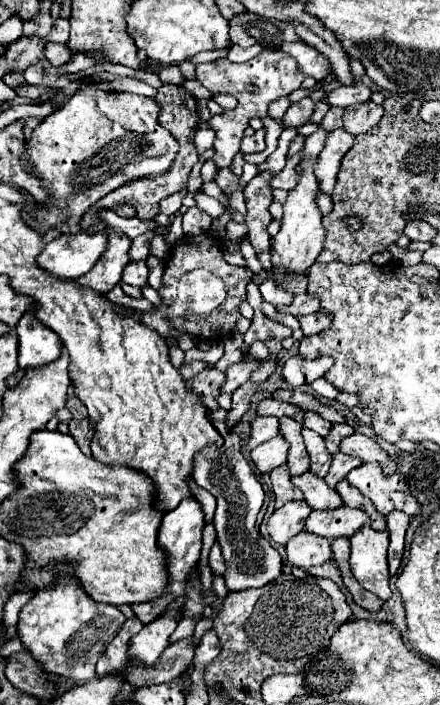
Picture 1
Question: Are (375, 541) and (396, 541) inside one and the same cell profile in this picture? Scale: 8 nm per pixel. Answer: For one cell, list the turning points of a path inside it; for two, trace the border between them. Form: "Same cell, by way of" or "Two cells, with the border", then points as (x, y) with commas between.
Two cells, with the border (386, 530), (389, 534), (389, 548), (387, 551), (387, 559), (389, 564), (389, 573), (391, 574), (391, 577)

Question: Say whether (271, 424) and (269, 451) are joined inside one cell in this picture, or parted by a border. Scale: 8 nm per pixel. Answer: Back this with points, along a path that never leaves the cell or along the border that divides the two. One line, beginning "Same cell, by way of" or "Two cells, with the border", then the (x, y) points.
Two cells, with the border (250, 451), (252, 451), (256, 446), (259, 446), (260, 444), (263, 444), (264, 442), (267, 442), (268, 440), (271, 440), (272, 438), (279, 436)

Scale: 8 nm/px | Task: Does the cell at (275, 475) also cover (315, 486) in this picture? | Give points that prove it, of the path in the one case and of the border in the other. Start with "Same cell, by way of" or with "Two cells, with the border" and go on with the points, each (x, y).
Two cells, with the border (291, 476), (292, 484), (294, 486), (297, 486), (297, 489), (301, 490), (301, 493), (303, 494), (303, 499)

